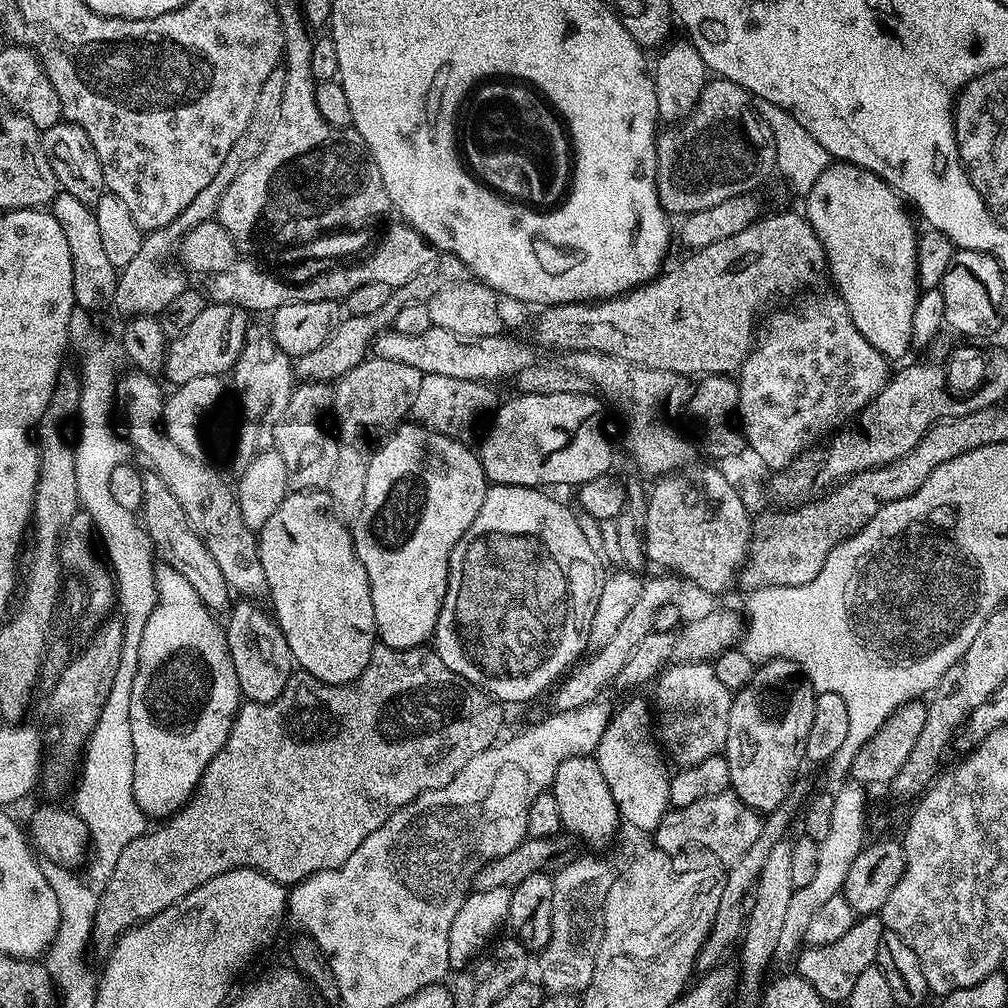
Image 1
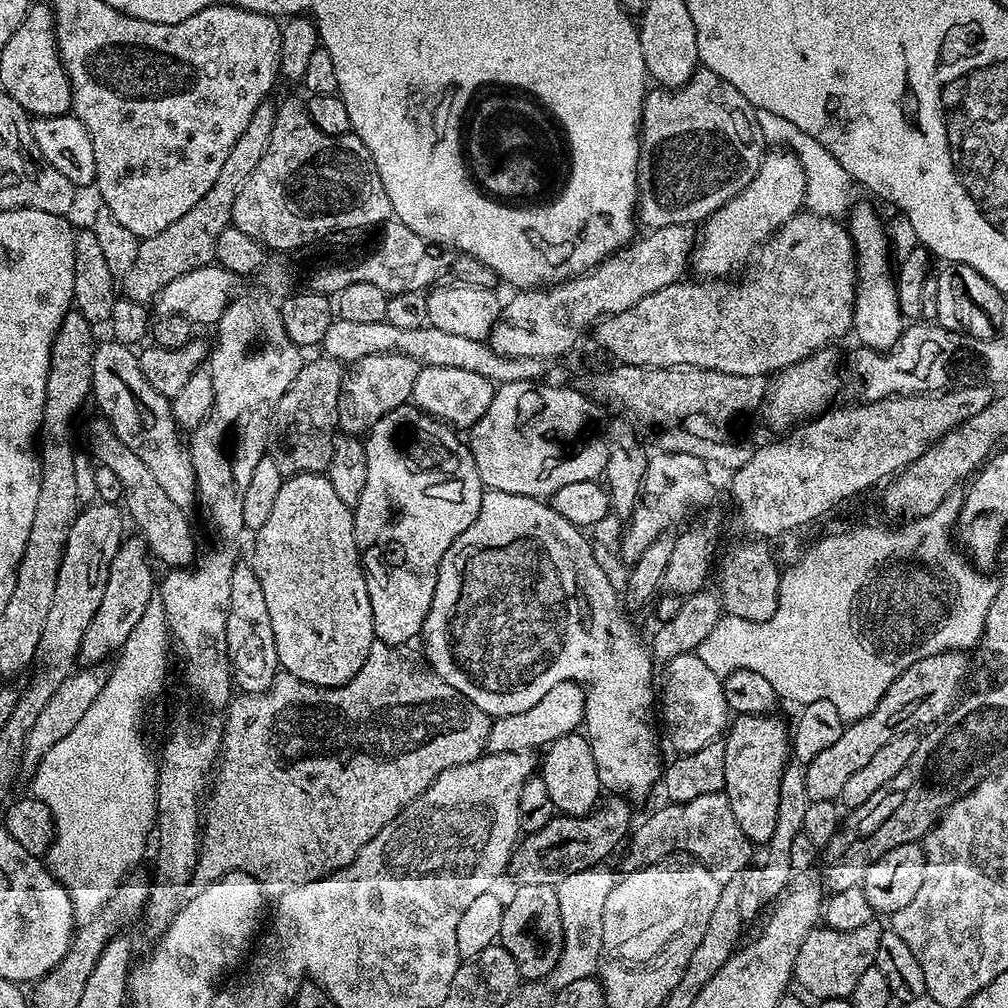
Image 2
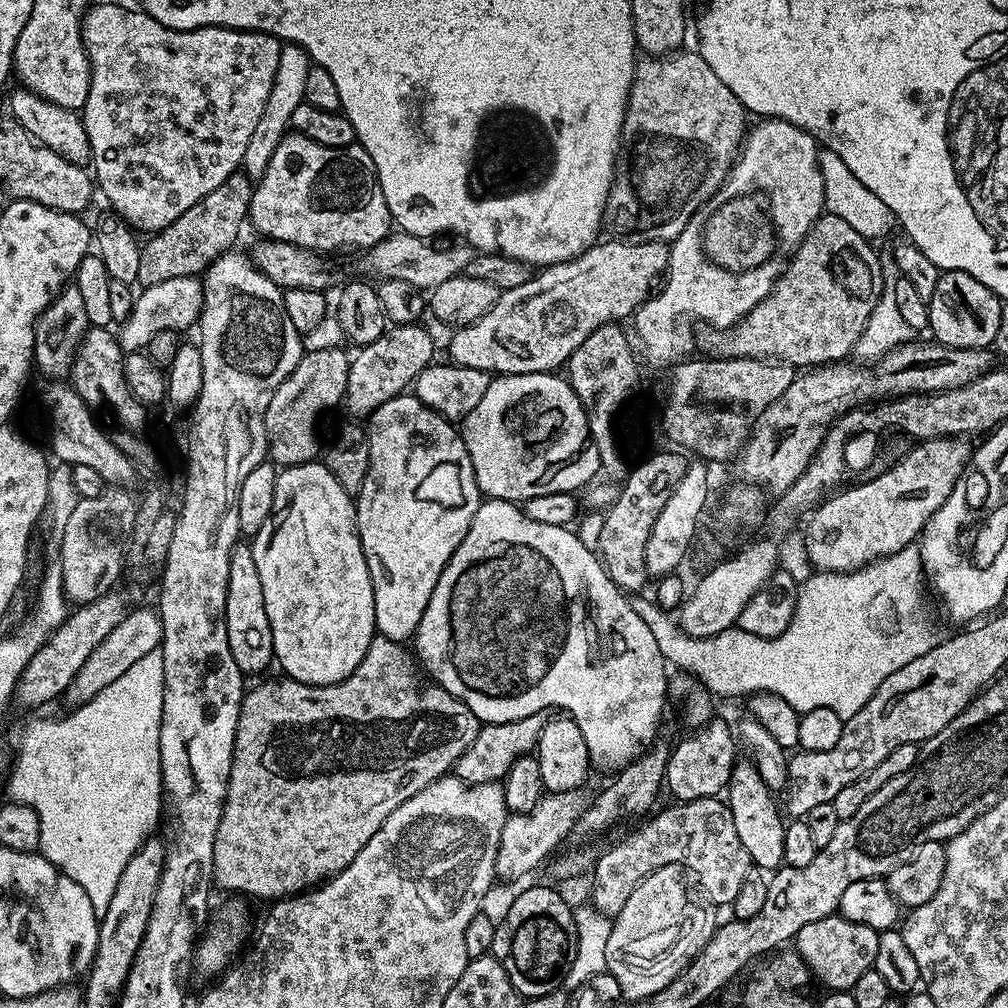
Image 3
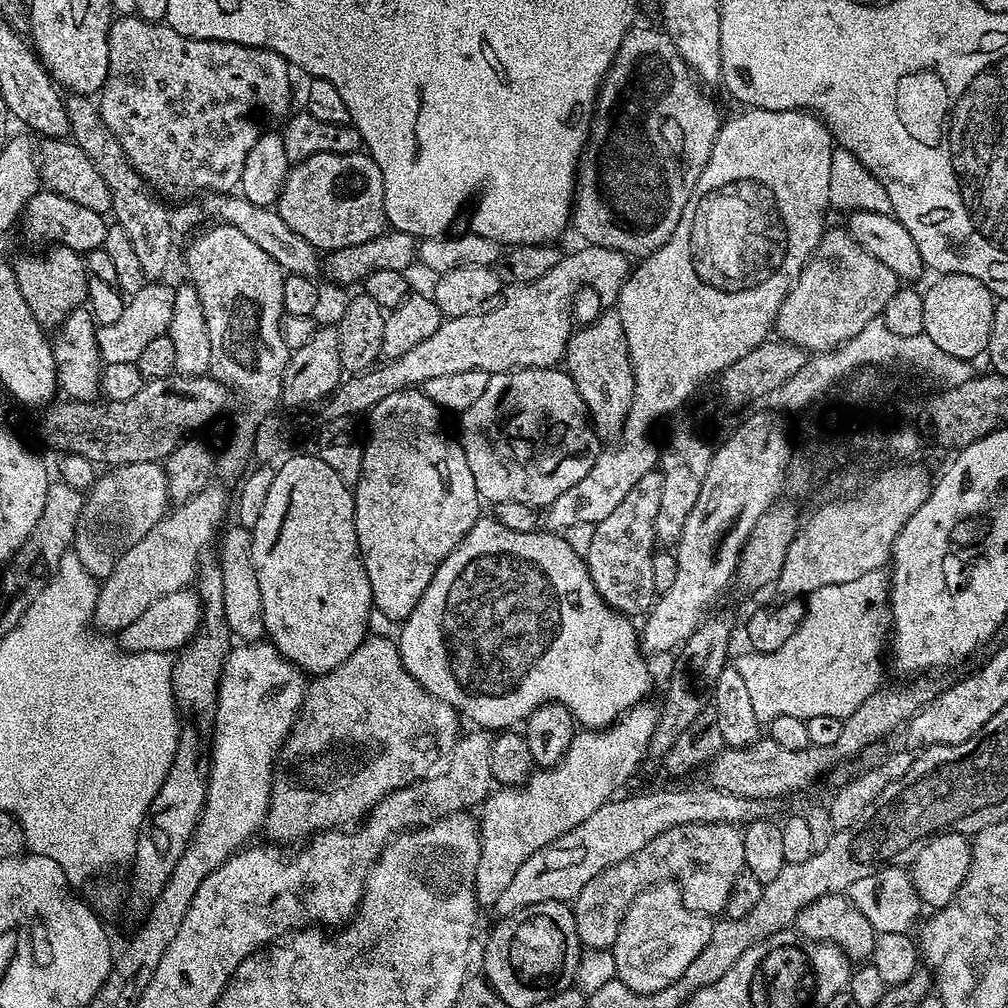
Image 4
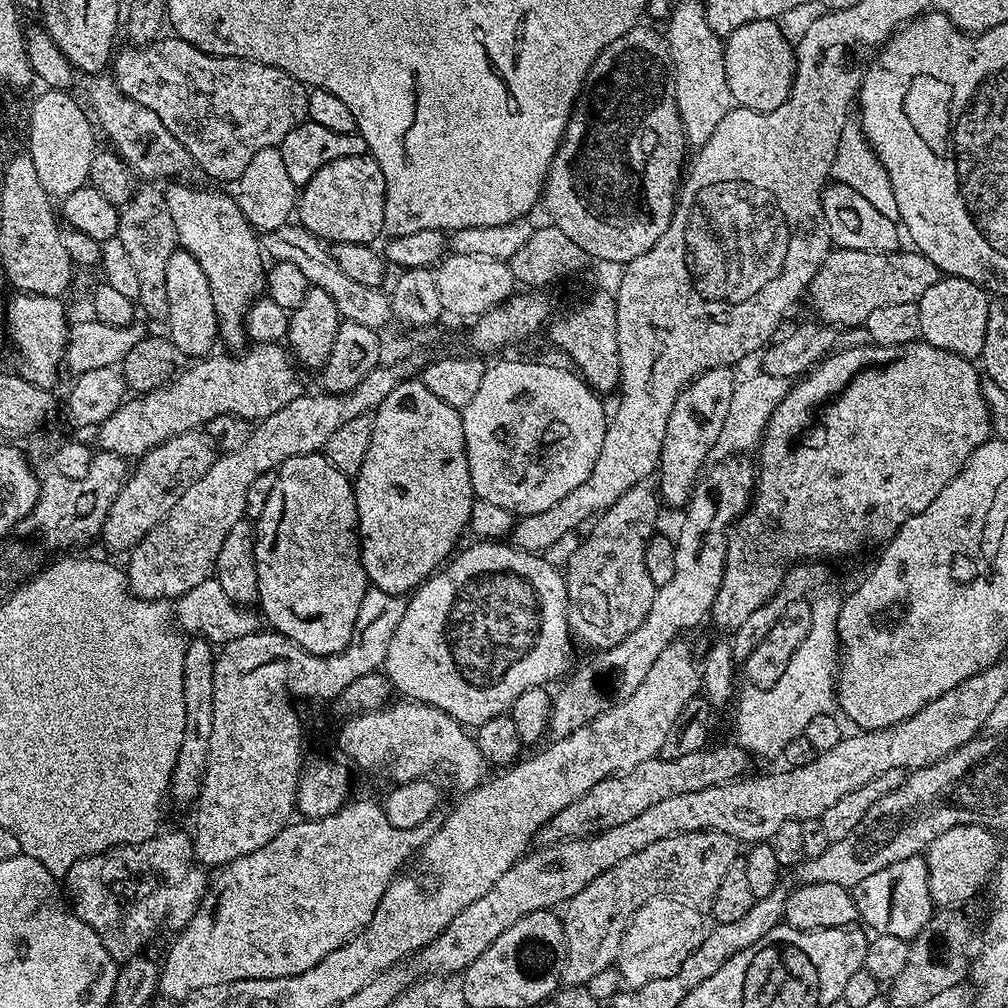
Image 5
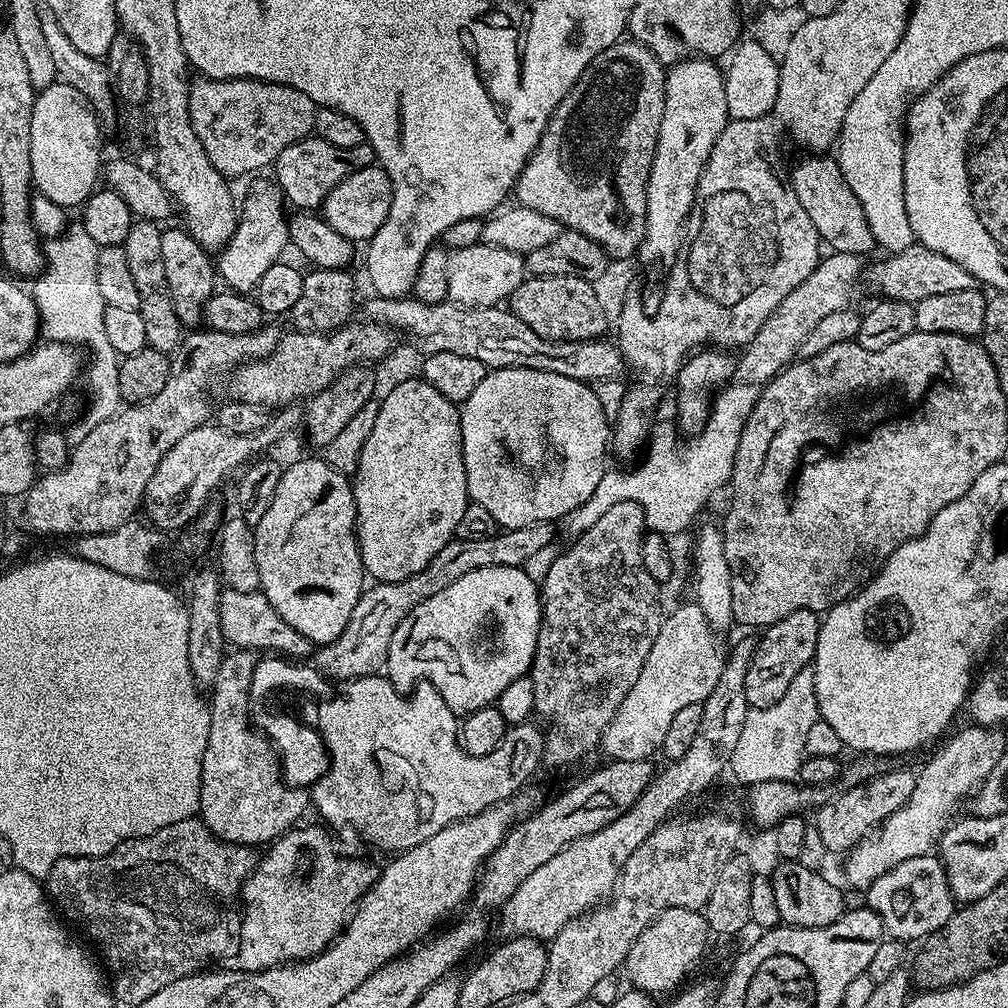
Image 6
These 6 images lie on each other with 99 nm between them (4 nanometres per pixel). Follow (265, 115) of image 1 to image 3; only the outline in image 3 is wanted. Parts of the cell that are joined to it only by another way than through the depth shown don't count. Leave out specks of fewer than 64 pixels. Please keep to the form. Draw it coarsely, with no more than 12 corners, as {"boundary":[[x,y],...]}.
{"boundary":[[237,170],[140,249],[141,285],[233,247],[253,181]]}

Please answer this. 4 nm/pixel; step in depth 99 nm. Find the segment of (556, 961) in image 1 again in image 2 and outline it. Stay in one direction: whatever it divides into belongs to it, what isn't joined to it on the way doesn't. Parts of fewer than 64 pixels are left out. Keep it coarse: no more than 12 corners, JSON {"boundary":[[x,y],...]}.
{"boundary":[[608,866],[555,885],[564,945],[553,989],[597,975]]}

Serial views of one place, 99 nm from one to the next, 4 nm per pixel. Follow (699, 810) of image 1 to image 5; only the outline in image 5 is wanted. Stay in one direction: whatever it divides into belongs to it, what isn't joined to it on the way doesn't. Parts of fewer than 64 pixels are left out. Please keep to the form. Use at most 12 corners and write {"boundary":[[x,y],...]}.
{"boundary":[[674,834],[598,874],[562,912],[563,983],[619,961],[655,896],[711,909],[741,841]]}

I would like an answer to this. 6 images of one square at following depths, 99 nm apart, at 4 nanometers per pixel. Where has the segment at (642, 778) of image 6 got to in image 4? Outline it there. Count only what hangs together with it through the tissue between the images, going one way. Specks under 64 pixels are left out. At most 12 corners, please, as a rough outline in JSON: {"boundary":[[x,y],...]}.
{"boundary":[[924,680],[877,688],[838,742],[795,752],[725,747],[707,783],[761,802],[810,787],[938,695]]}

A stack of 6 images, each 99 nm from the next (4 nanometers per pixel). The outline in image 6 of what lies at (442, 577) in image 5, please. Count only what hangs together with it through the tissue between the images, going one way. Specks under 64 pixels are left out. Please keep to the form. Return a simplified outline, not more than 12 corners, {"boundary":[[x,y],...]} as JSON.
{"boundary":[[482,566],[390,638],[387,678],[467,714],[529,675],[540,589]]}

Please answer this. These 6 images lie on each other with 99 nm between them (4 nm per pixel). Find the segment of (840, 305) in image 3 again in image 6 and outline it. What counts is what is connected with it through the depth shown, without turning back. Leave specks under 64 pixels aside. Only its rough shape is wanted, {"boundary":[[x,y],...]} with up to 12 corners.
{"boundary":[[914,242],[867,273],[881,297],[916,305],[976,288],[946,254]]}

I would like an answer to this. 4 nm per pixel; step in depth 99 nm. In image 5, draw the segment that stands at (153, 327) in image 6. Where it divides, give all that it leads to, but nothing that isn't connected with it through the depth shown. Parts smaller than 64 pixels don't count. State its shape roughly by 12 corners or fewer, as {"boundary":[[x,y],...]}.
{"boundary":[[156,186],[133,191],[116,235],[138,277],[138,308],[167,321],[174,218]]}

